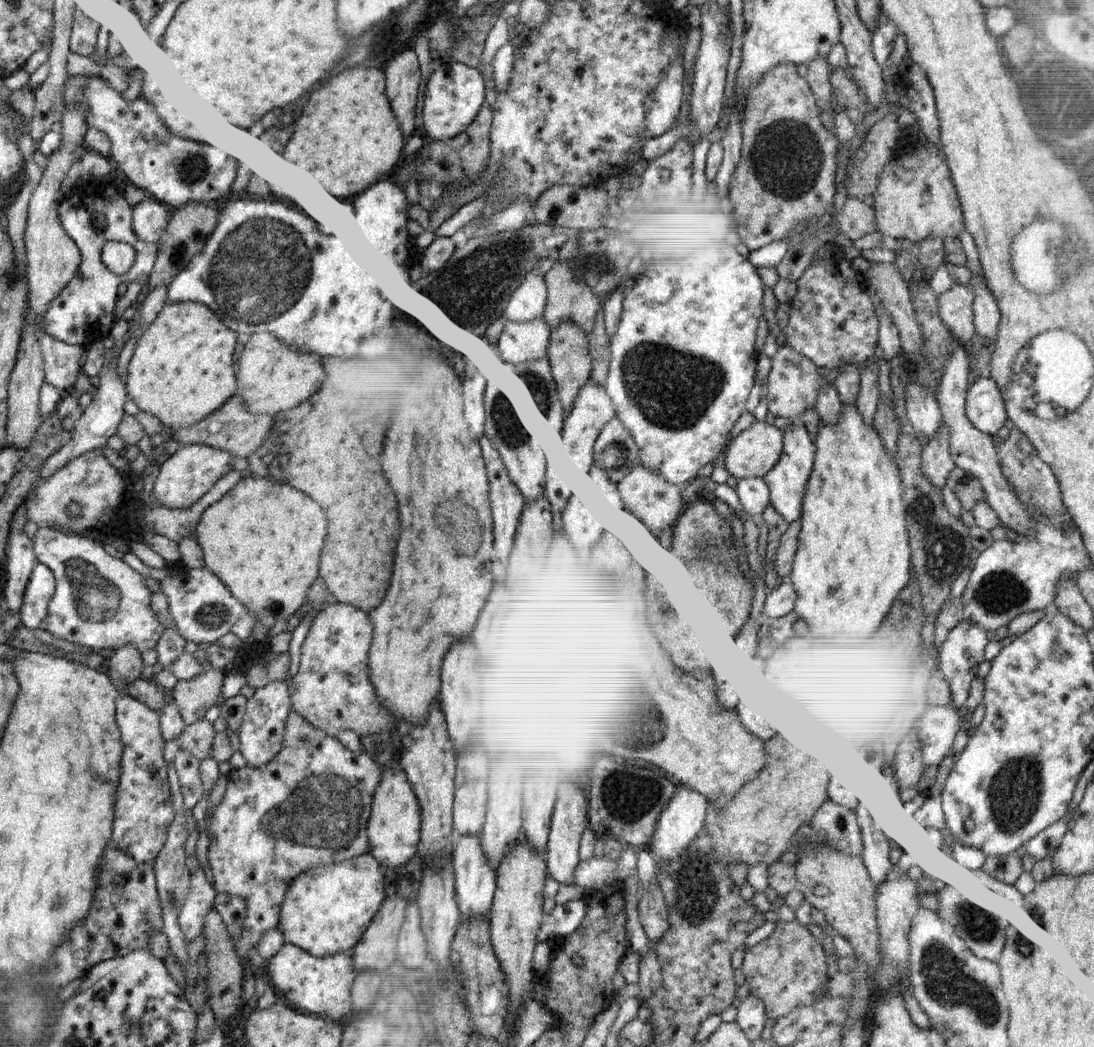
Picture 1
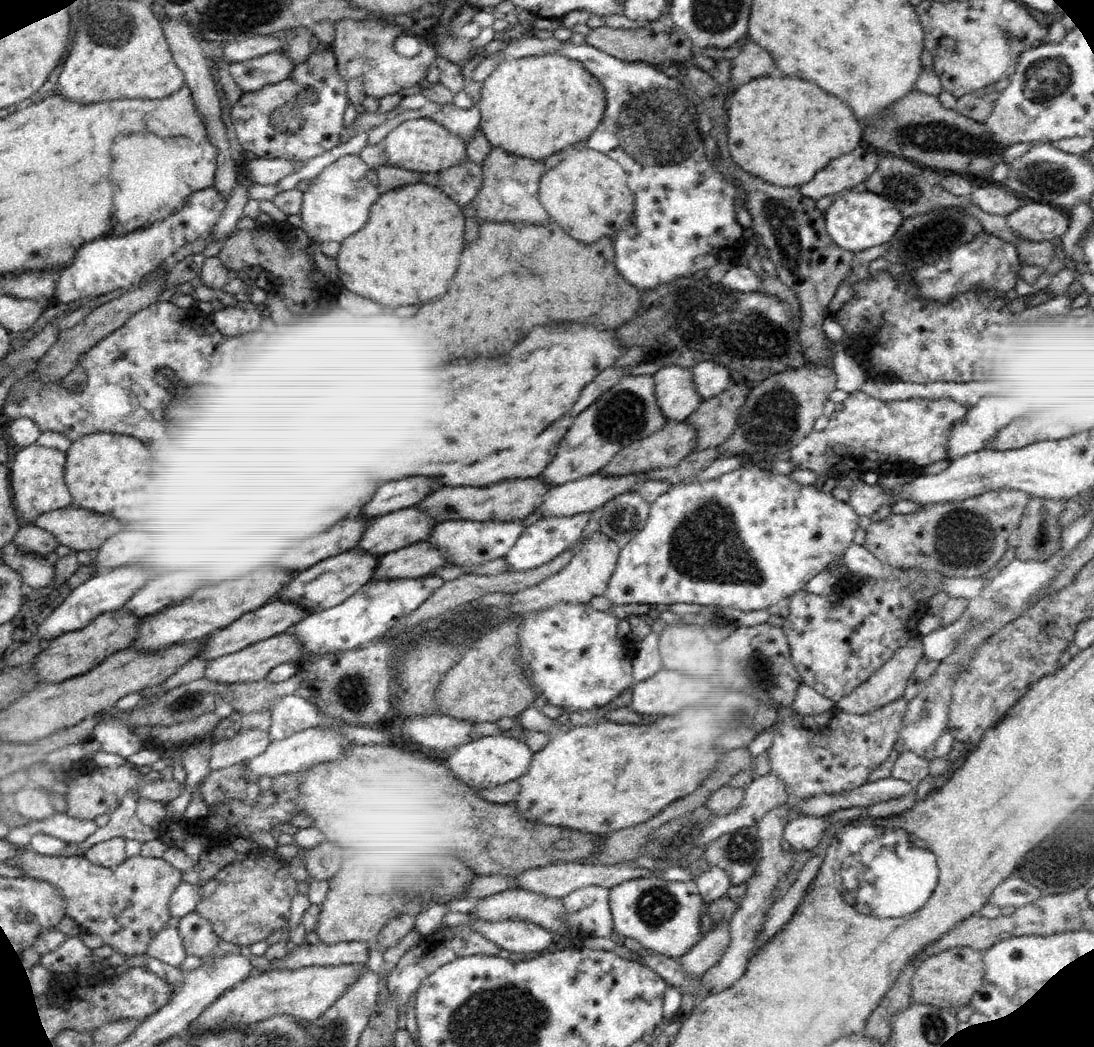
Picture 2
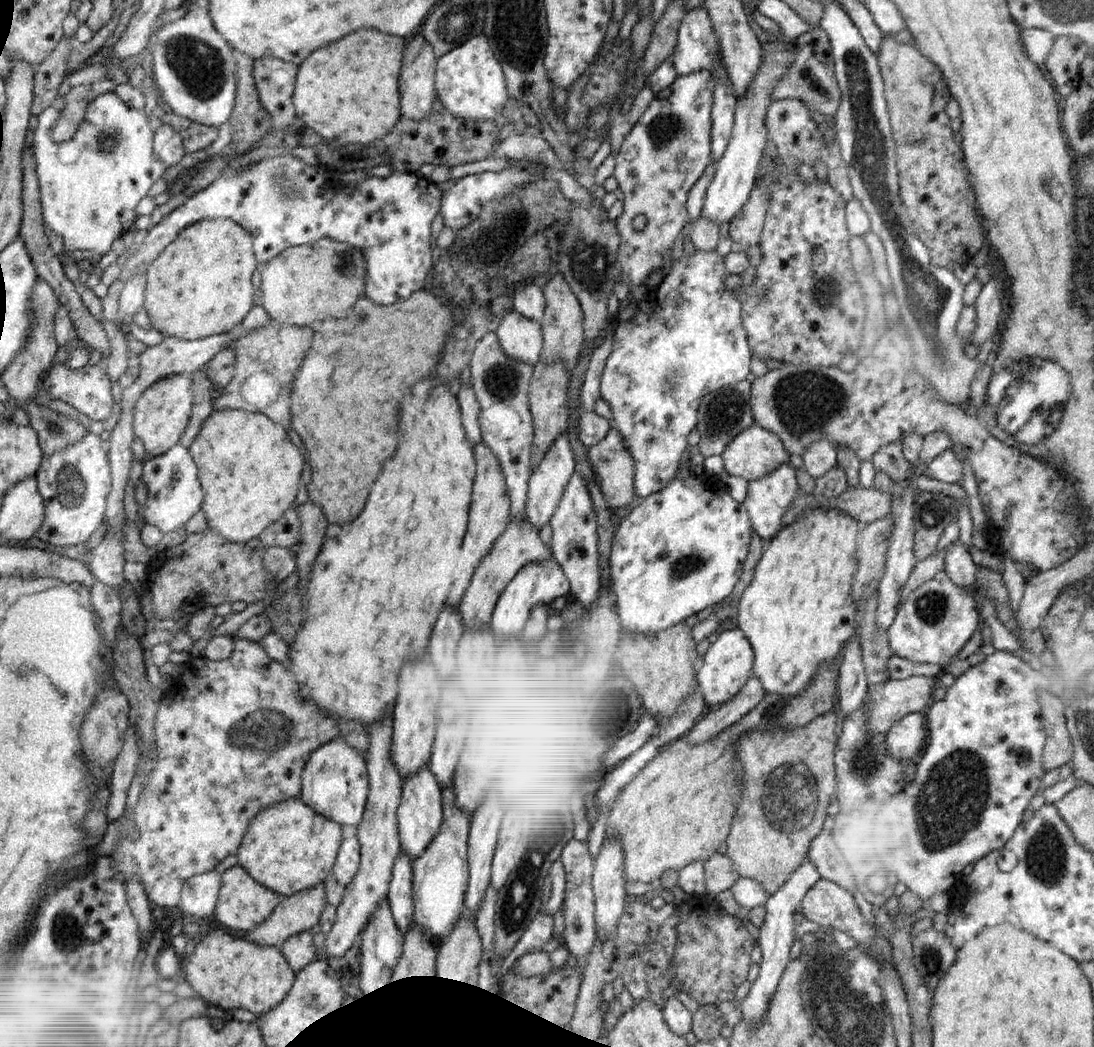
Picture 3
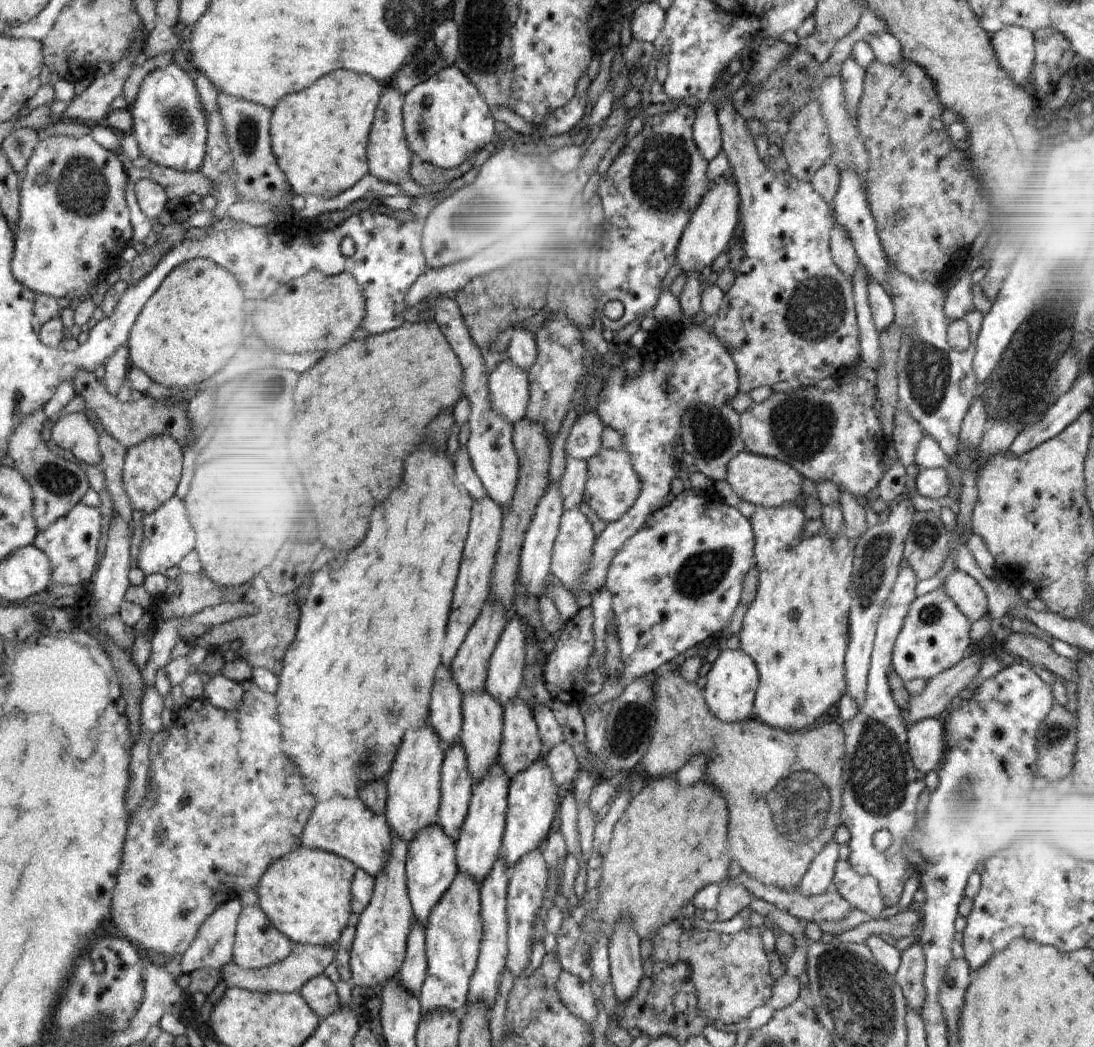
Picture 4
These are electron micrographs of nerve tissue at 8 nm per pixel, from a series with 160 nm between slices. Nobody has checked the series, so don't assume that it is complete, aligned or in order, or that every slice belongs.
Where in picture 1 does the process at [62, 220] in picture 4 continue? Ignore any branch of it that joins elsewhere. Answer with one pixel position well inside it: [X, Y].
[94, 214]

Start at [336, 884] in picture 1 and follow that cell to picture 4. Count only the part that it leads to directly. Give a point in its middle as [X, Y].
[307, 895]

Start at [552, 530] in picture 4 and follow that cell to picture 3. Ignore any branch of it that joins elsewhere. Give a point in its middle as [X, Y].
[547, 485]

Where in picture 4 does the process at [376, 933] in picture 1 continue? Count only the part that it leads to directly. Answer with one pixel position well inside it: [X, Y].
[307, 962]

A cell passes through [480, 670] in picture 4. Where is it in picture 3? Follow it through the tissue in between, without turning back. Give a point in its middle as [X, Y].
[519, 546]

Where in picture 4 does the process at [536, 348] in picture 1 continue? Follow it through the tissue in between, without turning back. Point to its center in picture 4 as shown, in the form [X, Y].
[510, 386]

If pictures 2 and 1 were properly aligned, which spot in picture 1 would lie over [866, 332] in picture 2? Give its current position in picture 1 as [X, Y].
[562, 154]

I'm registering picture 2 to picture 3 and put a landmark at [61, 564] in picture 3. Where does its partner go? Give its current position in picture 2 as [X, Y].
[225, 145]

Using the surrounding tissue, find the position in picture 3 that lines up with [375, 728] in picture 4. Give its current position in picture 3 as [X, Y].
[372, 693]

